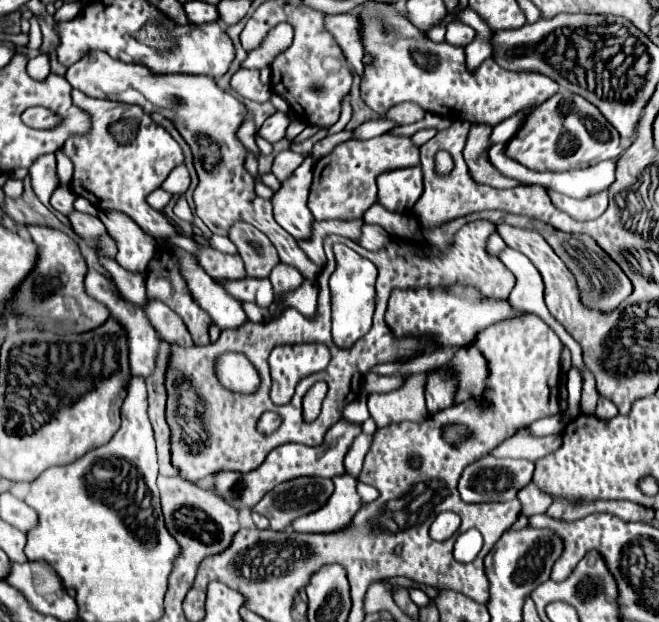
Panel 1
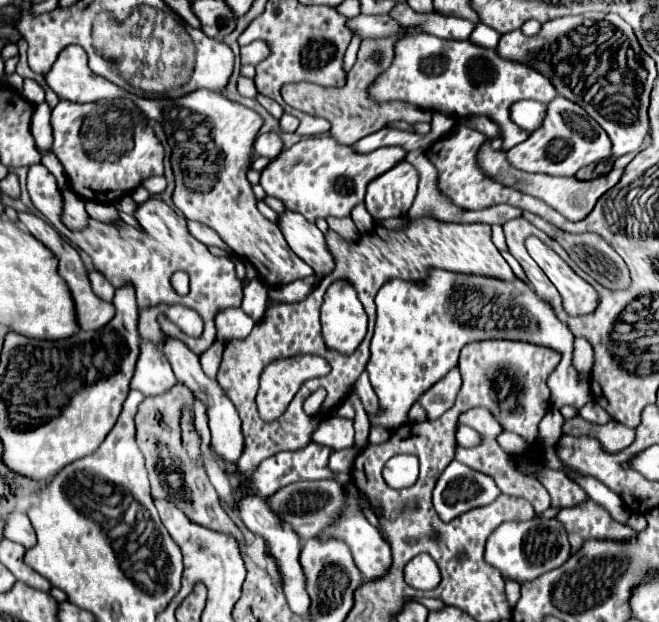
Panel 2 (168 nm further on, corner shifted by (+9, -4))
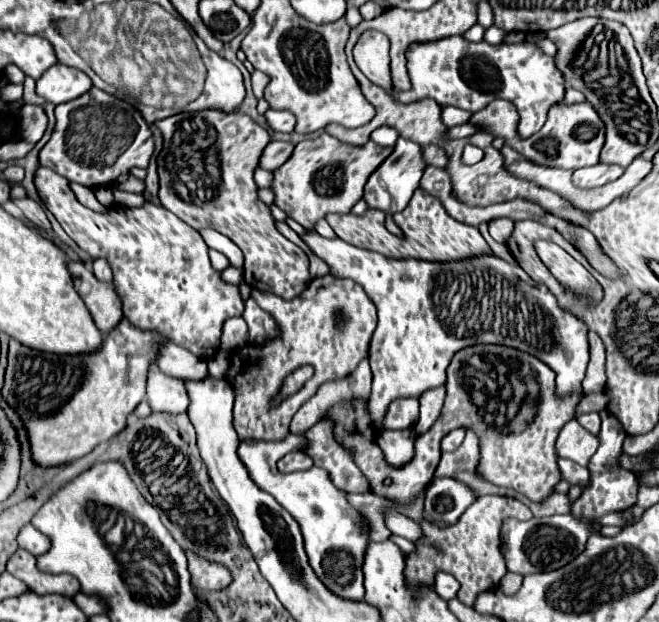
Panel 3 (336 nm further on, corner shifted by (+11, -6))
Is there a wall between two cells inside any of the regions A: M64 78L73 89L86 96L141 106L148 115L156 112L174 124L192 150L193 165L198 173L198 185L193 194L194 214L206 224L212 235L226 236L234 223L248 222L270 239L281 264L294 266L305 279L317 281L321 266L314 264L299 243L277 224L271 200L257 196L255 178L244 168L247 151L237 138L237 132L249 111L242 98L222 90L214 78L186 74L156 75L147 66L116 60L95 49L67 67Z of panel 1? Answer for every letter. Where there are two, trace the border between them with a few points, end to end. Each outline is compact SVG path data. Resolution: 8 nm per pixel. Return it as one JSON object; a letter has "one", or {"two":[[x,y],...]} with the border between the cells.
{"A":"one"}

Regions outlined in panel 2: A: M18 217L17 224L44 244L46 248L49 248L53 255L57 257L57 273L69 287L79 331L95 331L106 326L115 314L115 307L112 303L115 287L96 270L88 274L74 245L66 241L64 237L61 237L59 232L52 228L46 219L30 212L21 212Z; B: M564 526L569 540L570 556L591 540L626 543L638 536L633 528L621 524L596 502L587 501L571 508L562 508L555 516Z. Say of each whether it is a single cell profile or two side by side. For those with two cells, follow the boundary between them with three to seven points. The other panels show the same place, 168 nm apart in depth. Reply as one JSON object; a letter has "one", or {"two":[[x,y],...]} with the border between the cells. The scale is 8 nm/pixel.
{"A":{"two":[[88,274],[90,289],[99,297],[111,303]]},"B":"one"}

